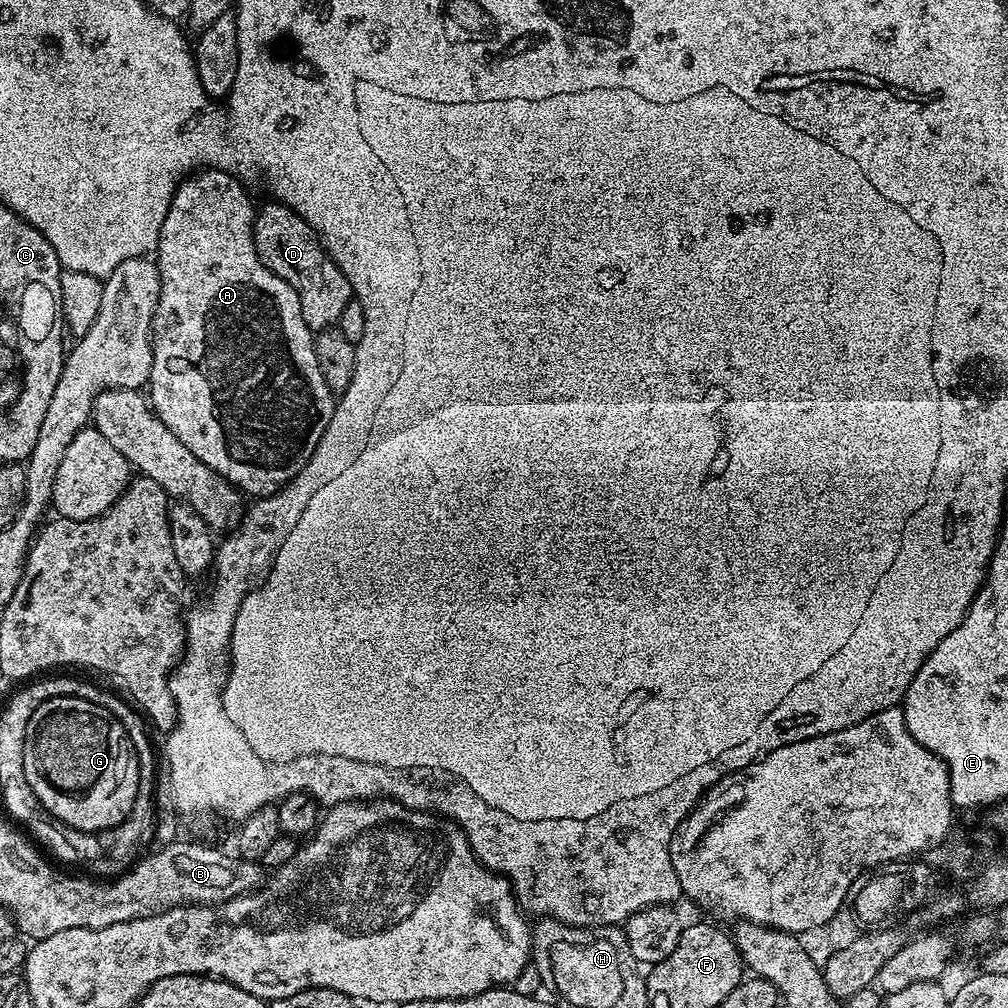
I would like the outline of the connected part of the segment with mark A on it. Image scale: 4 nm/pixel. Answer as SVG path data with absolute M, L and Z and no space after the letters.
M205 168L181 180L172 195L166 218L162 222L160 241L154 249L156 269L160 272L160 297L156 316L152 319L152 365L146 385L146 396L156 417L168 427L174 438L178 438L178 442L182 442L182 446L186 446L186 450L190 450L190 454L194 454L194 458L206 462L210 470L229 480L245 497L259 498L273 496L279 488L283 488L289 480L299 474L306 462L310 462L330 422L332 411L336 408L336 400L334 393L328 389L322 378L322 370L318 370L314 333L302 318L298 294L294 294L292 287L282 278L278 278L278 274L266 270L254 250L254 204L252 208L252 200L248 197L247 190L239 183L243 184L233 173L224 172L220 168Z

